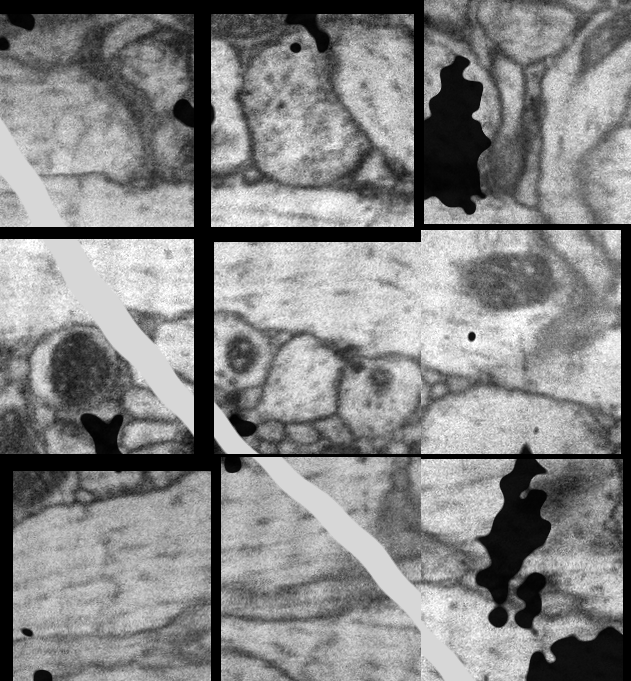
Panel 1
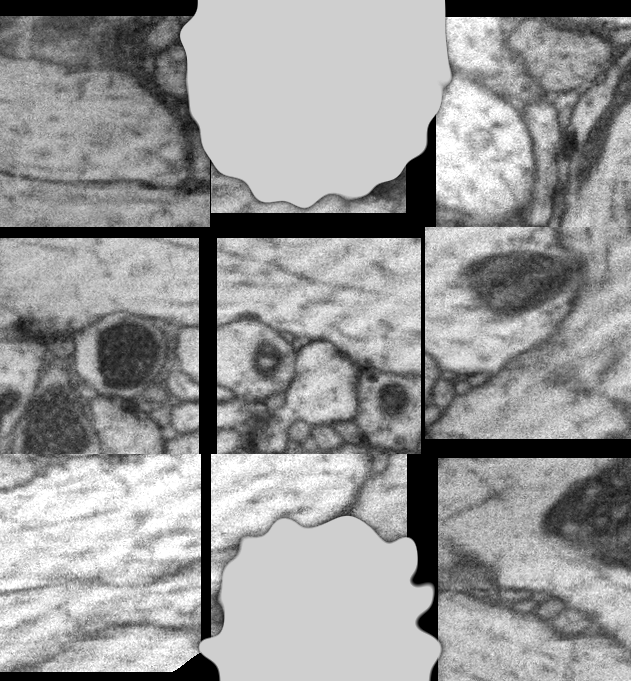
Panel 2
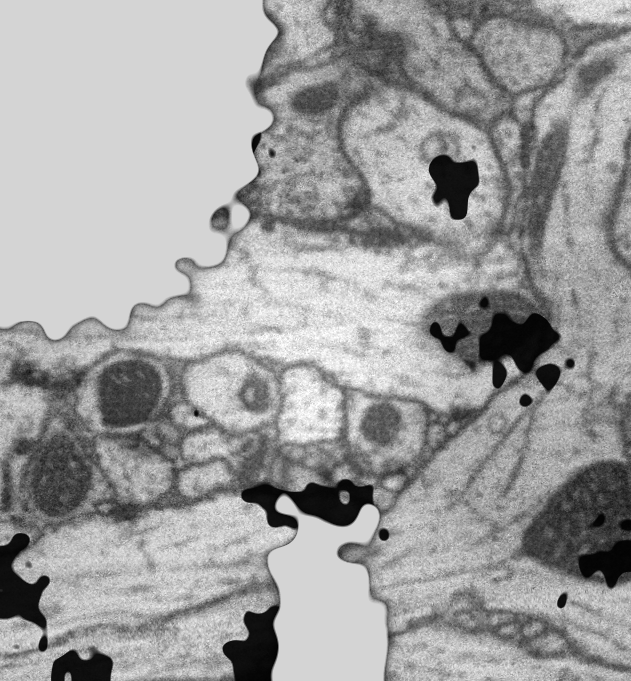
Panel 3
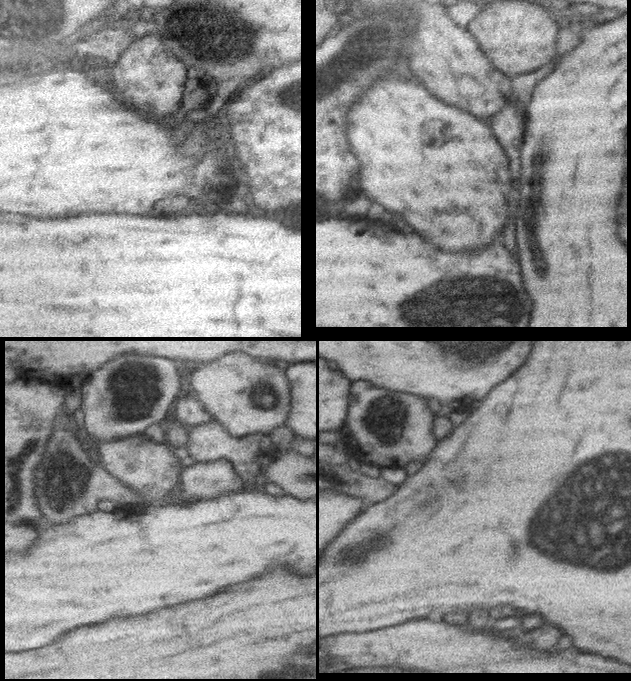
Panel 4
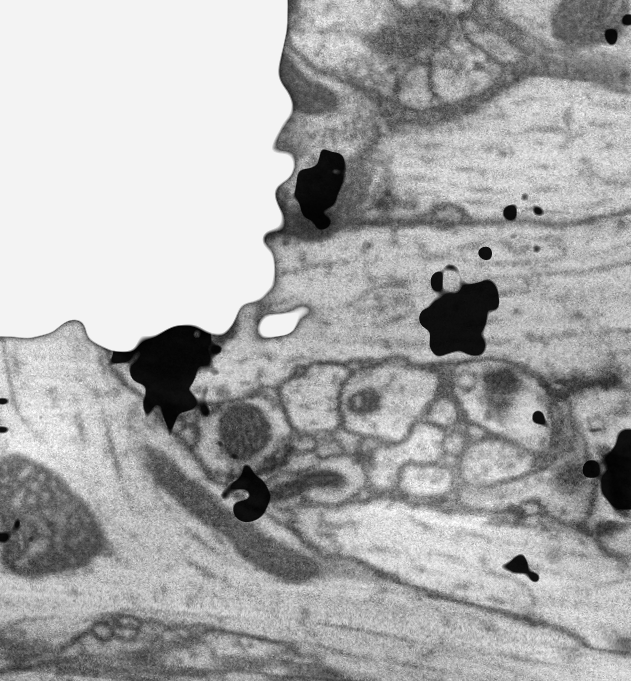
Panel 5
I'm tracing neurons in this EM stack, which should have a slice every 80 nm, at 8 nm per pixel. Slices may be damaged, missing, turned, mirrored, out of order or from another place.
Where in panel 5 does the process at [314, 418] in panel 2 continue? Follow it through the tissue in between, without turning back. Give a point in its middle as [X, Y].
[309, 402]

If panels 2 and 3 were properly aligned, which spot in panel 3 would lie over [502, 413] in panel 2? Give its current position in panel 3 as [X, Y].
[492, 453]

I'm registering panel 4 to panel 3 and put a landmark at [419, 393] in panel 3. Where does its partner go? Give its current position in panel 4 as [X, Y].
[422, 385]

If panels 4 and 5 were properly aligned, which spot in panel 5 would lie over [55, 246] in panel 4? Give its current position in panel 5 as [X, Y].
[560, 250]

